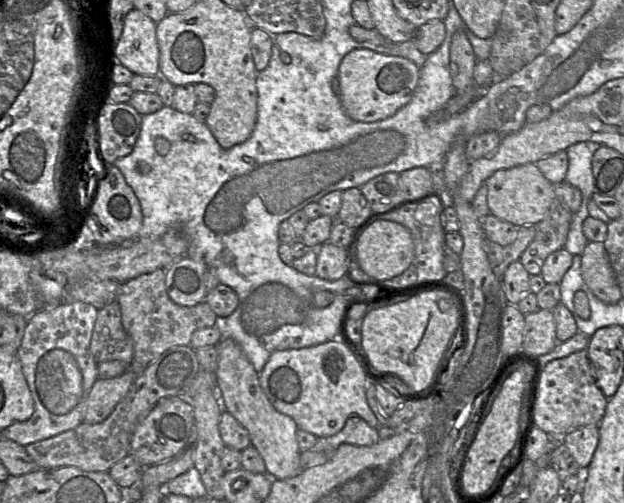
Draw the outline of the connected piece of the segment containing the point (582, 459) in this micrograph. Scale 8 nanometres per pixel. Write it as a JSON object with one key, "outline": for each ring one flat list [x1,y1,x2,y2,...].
{"outline":[[598,424,576,428,562,437,562,443,568,448,580,470,586,470,588,467,598,440]]}

